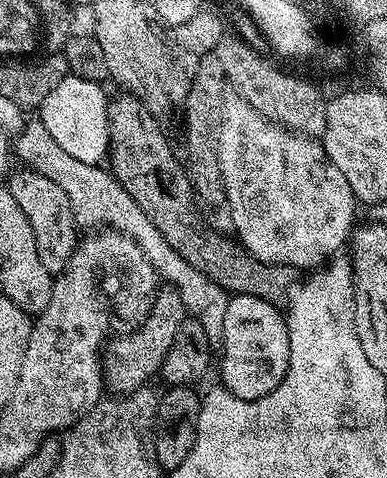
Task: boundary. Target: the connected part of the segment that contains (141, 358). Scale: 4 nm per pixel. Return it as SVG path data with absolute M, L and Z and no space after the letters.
M161 285L152 300L152 309L147 311L144 327L111 343L106 354L106 373L104 385L113 395L133 394L145 385L147 378L156 378L160 373L160 365L166 360L166 352L170 352L170 344L174 344L174 336L178 336L178 328L182 328L186 311L182 304L180 291L174 286Z

